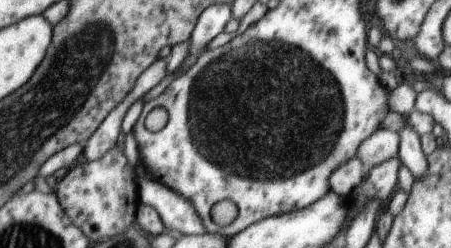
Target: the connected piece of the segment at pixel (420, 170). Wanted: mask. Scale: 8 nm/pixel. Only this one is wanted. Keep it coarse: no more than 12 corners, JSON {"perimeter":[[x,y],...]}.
{"perimeter":[[403,115],[398,158],[414,179],[422,179],[428,161],[421,137]]}

